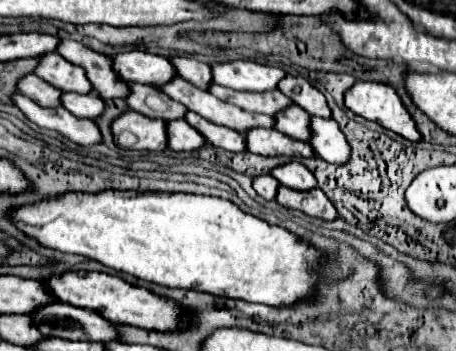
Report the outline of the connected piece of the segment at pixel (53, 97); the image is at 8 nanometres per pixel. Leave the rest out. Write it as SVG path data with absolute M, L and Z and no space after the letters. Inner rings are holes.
M35 74L27 76L25 80L21 80L19 92L23 96L29 96L33 102L37 102L39 106L45 106L45 108L59 108L61 106L63 92L53 88L51 84L45 84L45 80L41 80Z

